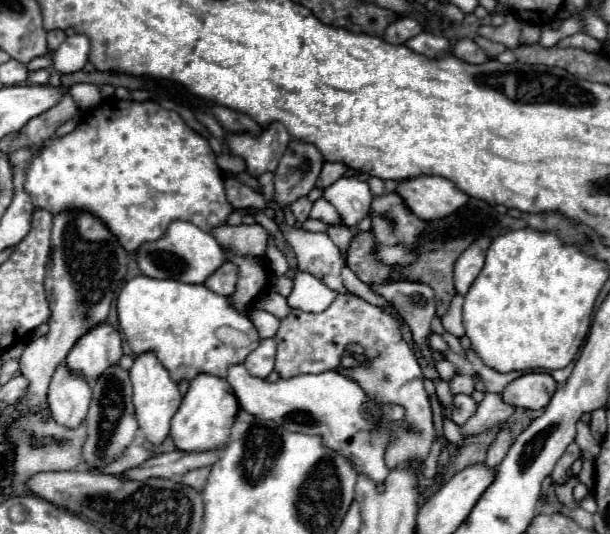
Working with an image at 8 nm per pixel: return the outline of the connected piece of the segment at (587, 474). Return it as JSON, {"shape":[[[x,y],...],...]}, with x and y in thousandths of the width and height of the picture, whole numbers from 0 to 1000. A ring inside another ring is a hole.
{"shape":[[[951,852],[951,860],[954,860],[954,882],[951,882],[948,897],[951,897],[961,912],[970,916],[970,908],[974,908],[974,867],[970,867],[967,860],[961,860],[957,852]]]}

